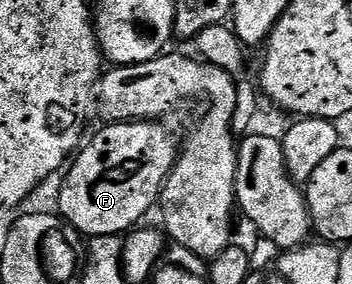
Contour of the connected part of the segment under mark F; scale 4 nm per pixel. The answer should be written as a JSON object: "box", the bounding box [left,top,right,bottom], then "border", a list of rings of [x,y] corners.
{"box":[59,121,178,239],"border":[[[133,121],[107,127],[75,154],[60,189],[59,216],[88,239],[124,235],[139,226],[140,220],[157,208],[166,179],[178,160],[178,141],[176,145],[160,123]]]}

